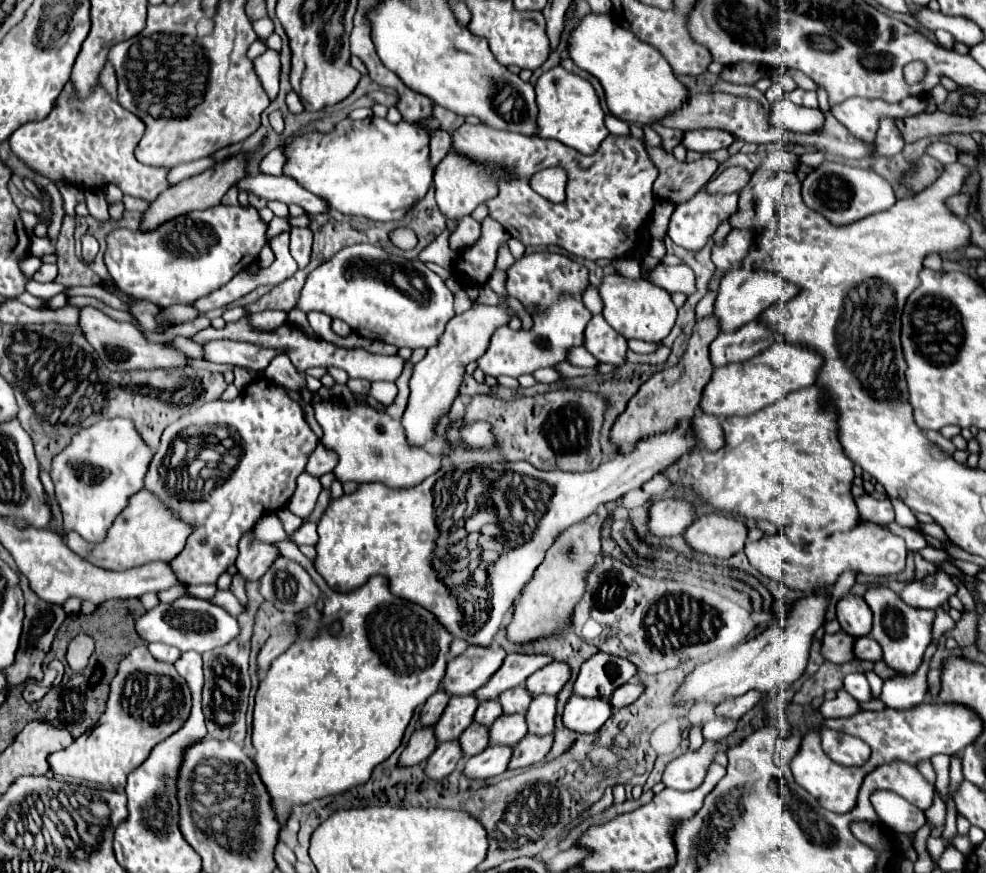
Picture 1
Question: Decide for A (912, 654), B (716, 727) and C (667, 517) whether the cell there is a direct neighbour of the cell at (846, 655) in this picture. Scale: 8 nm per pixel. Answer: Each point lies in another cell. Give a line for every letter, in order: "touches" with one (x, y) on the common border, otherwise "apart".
A: apart
B: apart
C: apart

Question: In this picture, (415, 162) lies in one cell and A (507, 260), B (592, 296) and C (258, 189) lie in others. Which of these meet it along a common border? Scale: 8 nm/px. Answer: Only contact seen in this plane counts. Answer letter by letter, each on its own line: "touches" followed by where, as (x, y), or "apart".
A: apart
B: apart
C: touches (307, 189)

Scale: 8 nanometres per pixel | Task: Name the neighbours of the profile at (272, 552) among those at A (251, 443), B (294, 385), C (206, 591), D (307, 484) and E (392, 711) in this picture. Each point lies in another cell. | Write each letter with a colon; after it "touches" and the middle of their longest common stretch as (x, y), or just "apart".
A: touches (238, 545)
B: apart
C: apart
D: apart
E: touches (277, 549)

